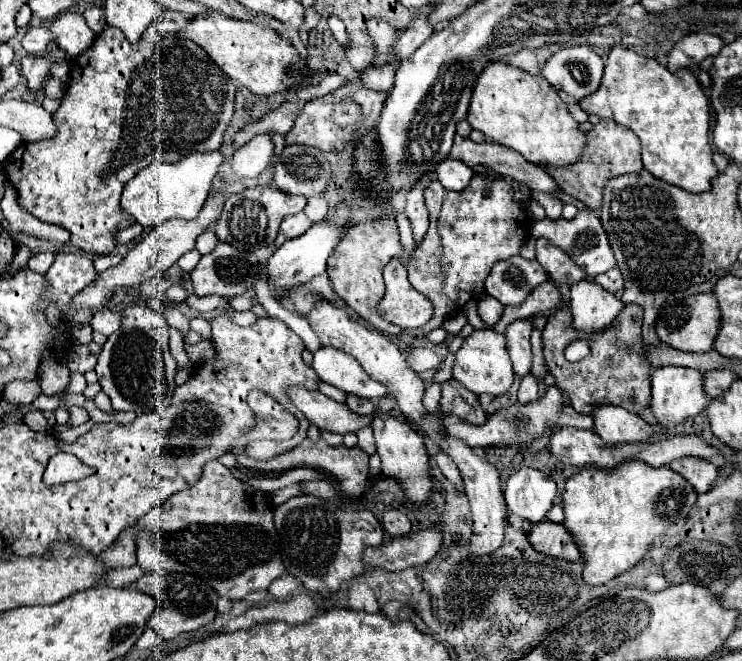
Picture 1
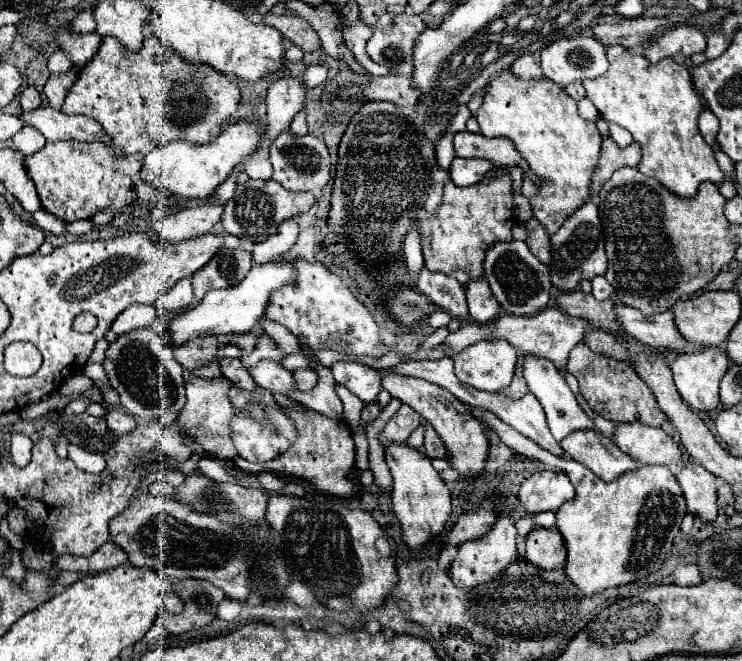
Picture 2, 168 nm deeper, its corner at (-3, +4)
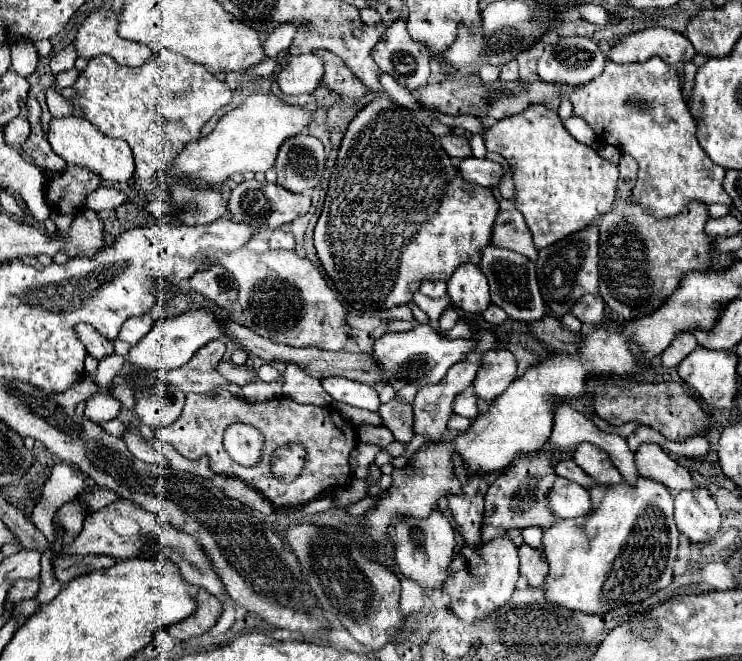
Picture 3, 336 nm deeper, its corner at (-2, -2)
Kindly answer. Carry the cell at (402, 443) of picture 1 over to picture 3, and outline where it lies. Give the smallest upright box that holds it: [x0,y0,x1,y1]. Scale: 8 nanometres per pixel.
[394,508,454,590]

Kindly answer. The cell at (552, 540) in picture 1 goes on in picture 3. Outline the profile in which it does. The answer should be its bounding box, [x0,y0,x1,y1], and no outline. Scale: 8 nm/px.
[518,544,548,586]

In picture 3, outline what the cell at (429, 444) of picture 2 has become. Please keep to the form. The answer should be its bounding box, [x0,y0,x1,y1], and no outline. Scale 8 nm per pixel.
[414,330,496,446]

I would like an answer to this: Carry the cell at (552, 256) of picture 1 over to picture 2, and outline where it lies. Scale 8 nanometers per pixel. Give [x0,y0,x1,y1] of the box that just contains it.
[523,218,551,264]

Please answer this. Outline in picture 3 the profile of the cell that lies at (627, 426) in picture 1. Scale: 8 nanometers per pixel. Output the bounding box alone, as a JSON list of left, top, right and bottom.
[634,444,694,492]

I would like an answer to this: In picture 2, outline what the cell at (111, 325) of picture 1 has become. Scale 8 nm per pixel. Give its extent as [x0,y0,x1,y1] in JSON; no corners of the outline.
[111,304,157,334]

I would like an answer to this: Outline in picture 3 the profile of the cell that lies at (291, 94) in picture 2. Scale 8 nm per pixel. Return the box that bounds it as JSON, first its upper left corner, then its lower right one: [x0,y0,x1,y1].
[276,54,324,96]

